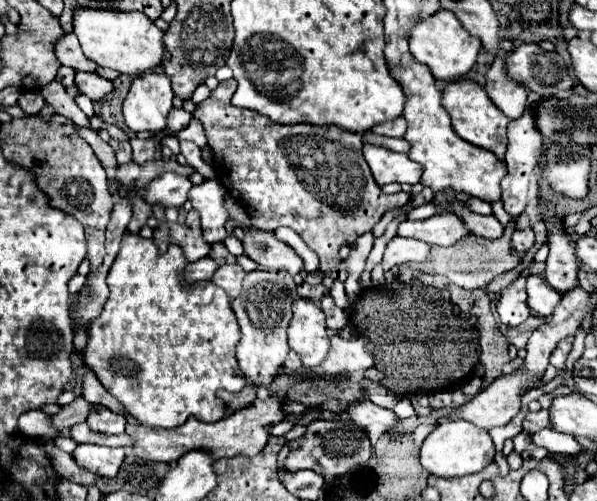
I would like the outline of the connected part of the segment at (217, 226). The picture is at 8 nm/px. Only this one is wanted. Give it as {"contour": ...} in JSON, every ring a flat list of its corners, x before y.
{"contour":[[218,179,204,181,198,187,192,187,188,193,188,199,192,207,200,213,202,219,202,231,204,231,204,241,206,243,218,243,226,239,226,221,228,213,222,205,222,195,226,193,224,185]]}

